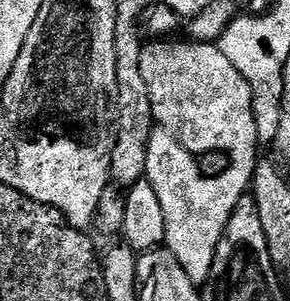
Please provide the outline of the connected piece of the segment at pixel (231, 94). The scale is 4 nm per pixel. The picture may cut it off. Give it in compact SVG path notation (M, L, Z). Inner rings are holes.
M157 39L150 43L144 44L141 53L141 77L145 79L145 85L149 88L149 95L151 101L151 114L154 122L159 126L163 125L165 129L154 128L149 139L149 147L146 150L146 169L148 175L147 180L154 187L154 192L157 193L158 201L161 202L162 213L165 216L165 231L166 237L164 239L164 246L171 254L175 255L180 265L184 267L185 273L189 273L189 281L193 281L197 285L206 284L211 277L211 270L213 269L213 261L217 257L217 245L223 236L225 225L228 224L229 217L232 216L233 209L246 196L246 193L252 186L253 177L259 162L259 155L257 149L260 148L260 141L258 139L257 125L255 123L255 115L253 113L252 103L252 89L245 81L243 75L237 71L226 56L219 50L216 44L196 43L194 41L186 41L187 43L177 43L174 39ZM205 152L225 152L230 159L230 165L225 170L225 173L215 177L207 178L201 171L199 171L197 157L195 155Z

